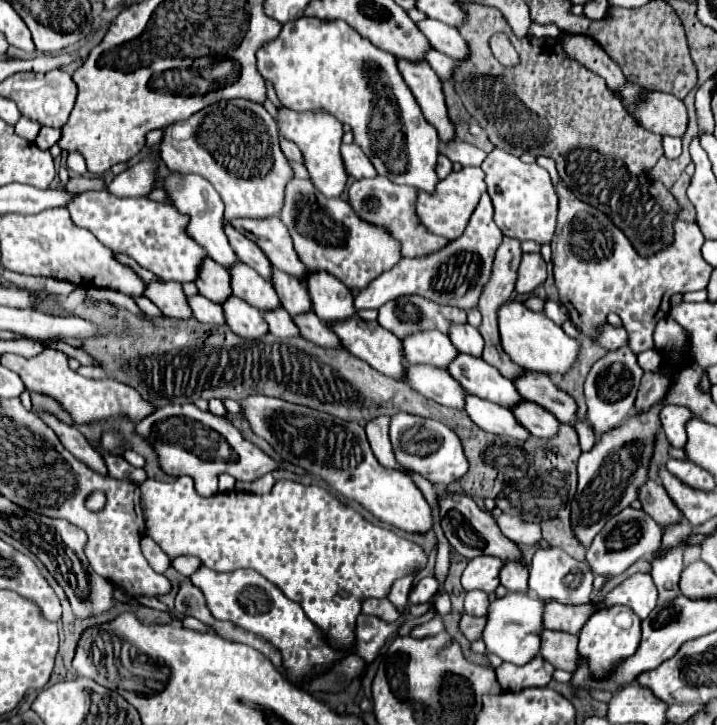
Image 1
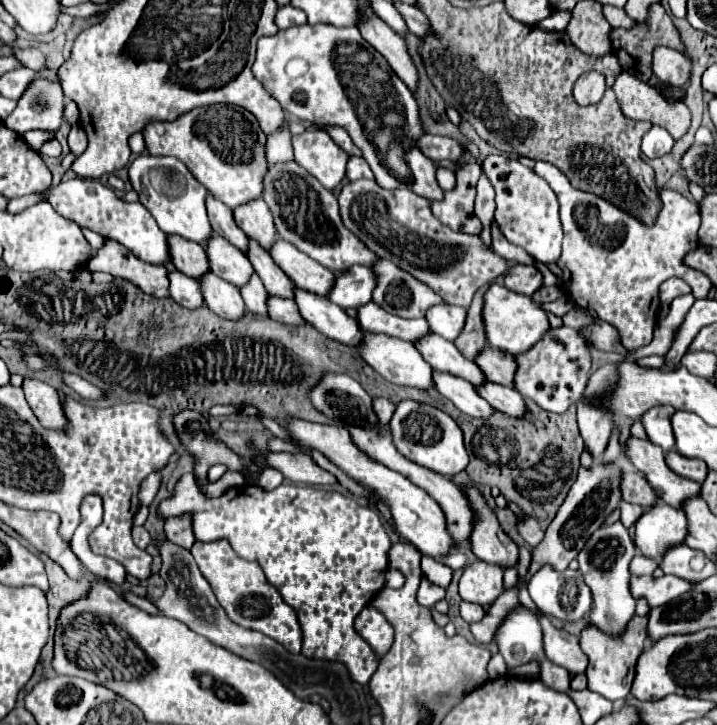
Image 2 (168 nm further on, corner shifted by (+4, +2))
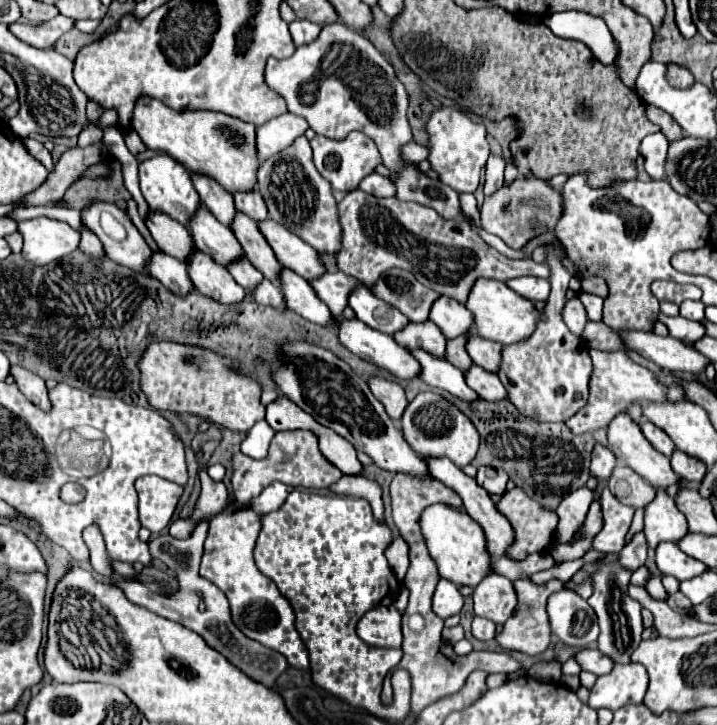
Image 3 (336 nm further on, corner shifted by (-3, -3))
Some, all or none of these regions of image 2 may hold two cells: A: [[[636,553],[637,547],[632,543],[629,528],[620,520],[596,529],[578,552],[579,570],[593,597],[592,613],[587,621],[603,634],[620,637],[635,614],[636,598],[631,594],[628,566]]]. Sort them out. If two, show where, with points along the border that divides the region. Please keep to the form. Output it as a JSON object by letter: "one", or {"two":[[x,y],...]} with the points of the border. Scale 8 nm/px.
{"A":"one"}

